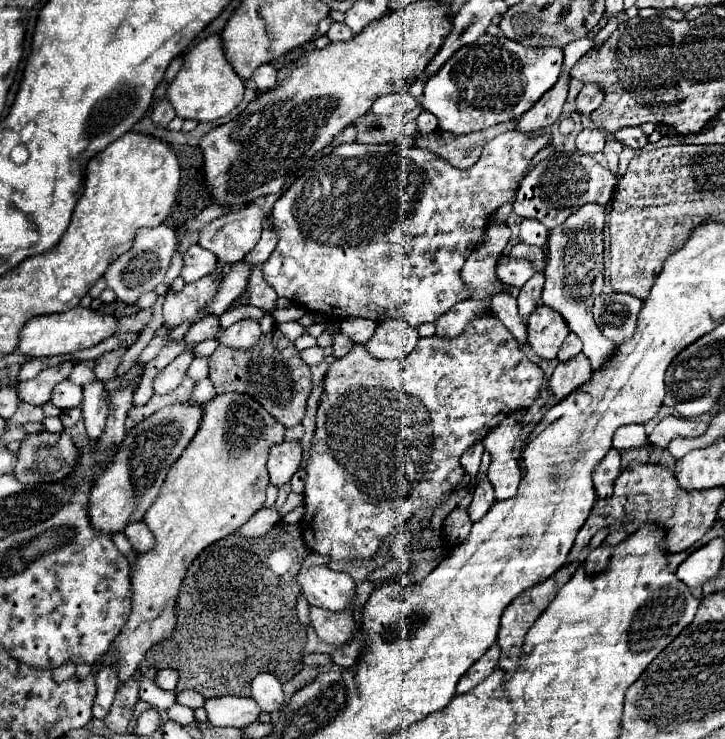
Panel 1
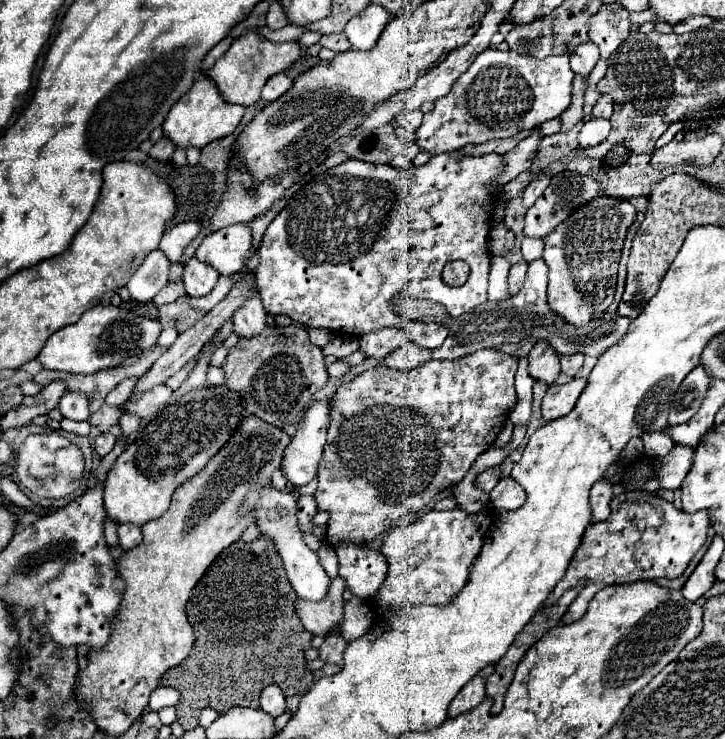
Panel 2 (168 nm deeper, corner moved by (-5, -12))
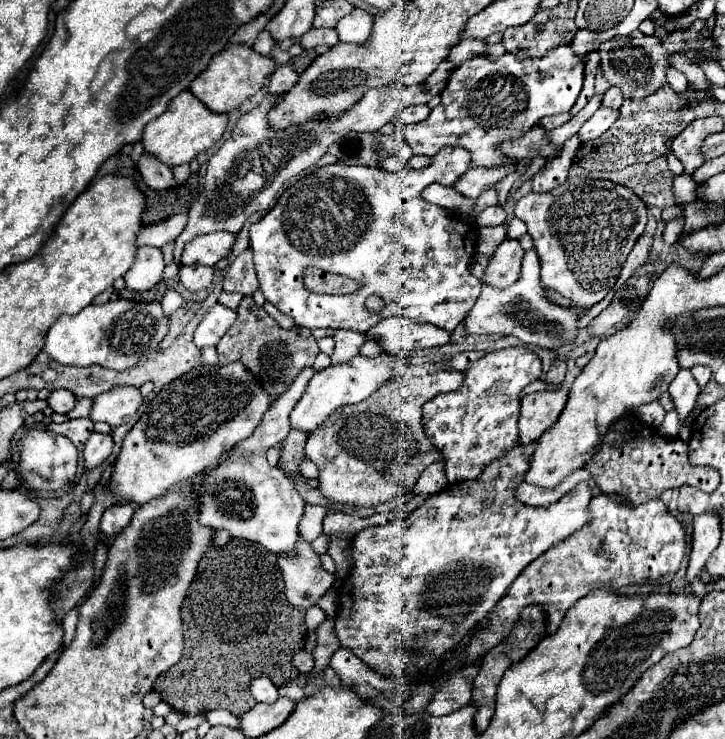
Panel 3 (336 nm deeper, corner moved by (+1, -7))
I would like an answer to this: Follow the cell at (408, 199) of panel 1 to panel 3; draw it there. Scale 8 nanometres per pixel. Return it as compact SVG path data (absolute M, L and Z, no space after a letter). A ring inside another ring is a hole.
M446 147L432 157L430 167L420 171L388 173L380 167L348 167L334 163L302 177L282 193L278 203L260 221L250 227L250 247L254 251L254 265L266 301L306 329L332 327L364 333L386 317L402 315L412 321L434 323L436 327L452 333L480 297L480 281L470 273L470 263L476 253L476 229L474 225L456 219L446 209L428 205L420 193L430 183L454 185L468 167L468 151L460 147ZM310 265L330 273L348 275L360 283L360 289L348 295L318 295L302 283L302 271ZM372 293L384 299L384 307L378 313L366 311L364 305Z

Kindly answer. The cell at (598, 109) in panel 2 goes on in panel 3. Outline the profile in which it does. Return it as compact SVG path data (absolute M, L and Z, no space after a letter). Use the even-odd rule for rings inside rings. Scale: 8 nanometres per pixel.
M610 87L606 93L604 93L604 101L602 105L604 107L614 107L614 109L620 109L624 103L624 95L620 91L620 87Z

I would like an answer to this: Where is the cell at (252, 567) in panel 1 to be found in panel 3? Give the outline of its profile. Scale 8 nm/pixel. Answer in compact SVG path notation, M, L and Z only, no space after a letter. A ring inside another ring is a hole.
M230 539L230 543L224 547L210 547L202 555L198 573L182 603L184 655L180 663L156 679L154 689L162 695L162 701L186 715L206 713L210 709L228 709L234 715L248 713L252 705L256 705L250 695L252 679L264 675L270 677L274 685L282 685L284 681L298 677L298 671L292 665L292 657L304 647L308 633L304 625L304 613L306 609L292 607L288 603L278 559L272 555L272 551L266 551L258 543L244 539Z

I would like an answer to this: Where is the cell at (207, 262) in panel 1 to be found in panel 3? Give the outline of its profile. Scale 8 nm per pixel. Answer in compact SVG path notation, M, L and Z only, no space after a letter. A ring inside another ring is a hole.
M190 265L190 267L180 267L180 283L188 291L202 291L206 289L214 279L214 269L204 267L204 265Z

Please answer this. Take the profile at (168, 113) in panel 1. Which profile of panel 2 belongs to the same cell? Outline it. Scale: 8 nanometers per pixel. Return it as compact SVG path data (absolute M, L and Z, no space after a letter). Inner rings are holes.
M162 136L150 150L150 156L156 158L156 160L170 160L172 158L172 152L174 152L174 144L168 136Z

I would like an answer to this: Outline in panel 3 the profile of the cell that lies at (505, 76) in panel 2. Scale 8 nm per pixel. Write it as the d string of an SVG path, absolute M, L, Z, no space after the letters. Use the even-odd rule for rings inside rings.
M560 45L548 51L548 55L538 59L530 57L518 59L512 53L506 53L496 61L490 61L484 55L472 57L452 71L452 77L448 79L448 85L440 95L442 97L440 105L434 107L422 123L408 125L406 141L414 151L414 155L434 157L444 147L462 147L472 155L474 167L498 167L504 163L502 153L498 153L500 143L520 139L520 135L532 129L546 115L568 113L582 91L582 79L584 79L584 59L580 59L570 45Z

